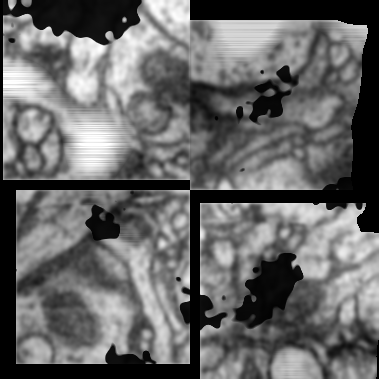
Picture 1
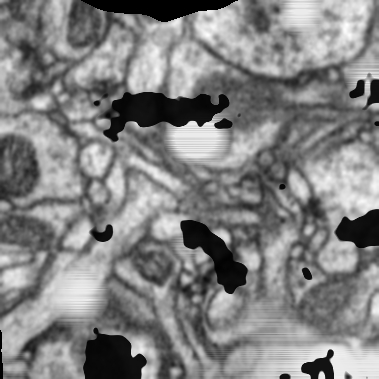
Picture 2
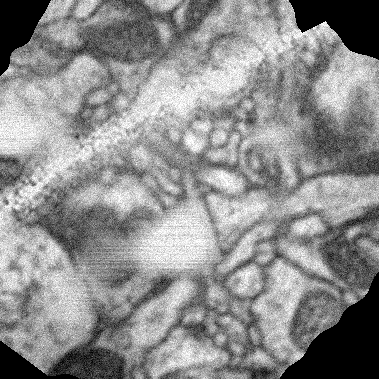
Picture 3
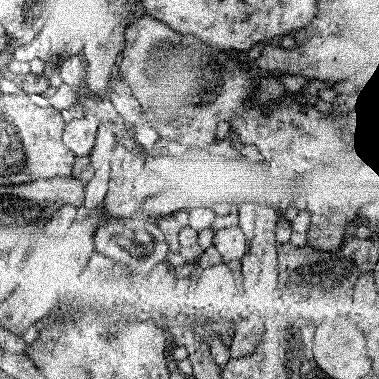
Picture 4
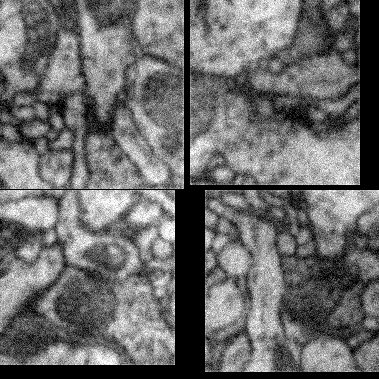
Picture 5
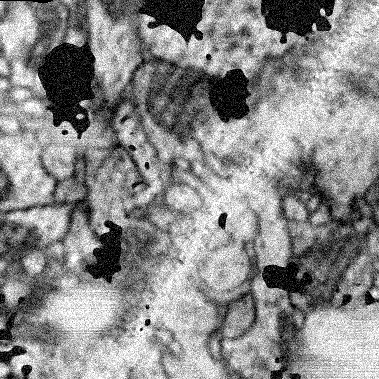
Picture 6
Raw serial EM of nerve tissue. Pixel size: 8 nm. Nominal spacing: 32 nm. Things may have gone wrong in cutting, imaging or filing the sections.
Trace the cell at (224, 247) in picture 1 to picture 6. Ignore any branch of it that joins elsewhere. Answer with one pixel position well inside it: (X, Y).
(242, 221)

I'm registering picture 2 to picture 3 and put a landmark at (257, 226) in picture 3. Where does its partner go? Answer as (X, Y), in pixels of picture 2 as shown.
(119, 208)

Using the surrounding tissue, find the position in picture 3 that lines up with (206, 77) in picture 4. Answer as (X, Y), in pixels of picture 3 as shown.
(90, 227)

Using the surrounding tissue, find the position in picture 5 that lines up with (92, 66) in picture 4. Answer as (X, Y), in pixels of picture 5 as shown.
(94, 106)

